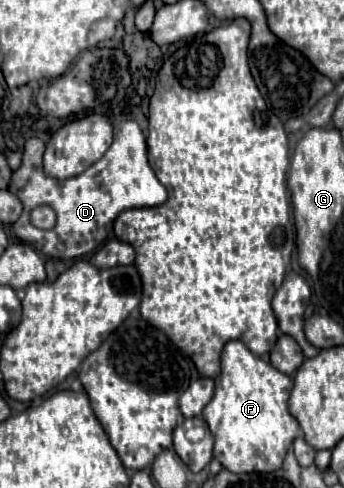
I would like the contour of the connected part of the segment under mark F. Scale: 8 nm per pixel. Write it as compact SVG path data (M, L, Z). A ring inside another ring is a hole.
M239 340L225 344L221 352L221 368L215 394L203 408L203 420L215 436L213 456L231 472L279 470L299 432L297 420L287 410L293 380L249 352L249 348Z

